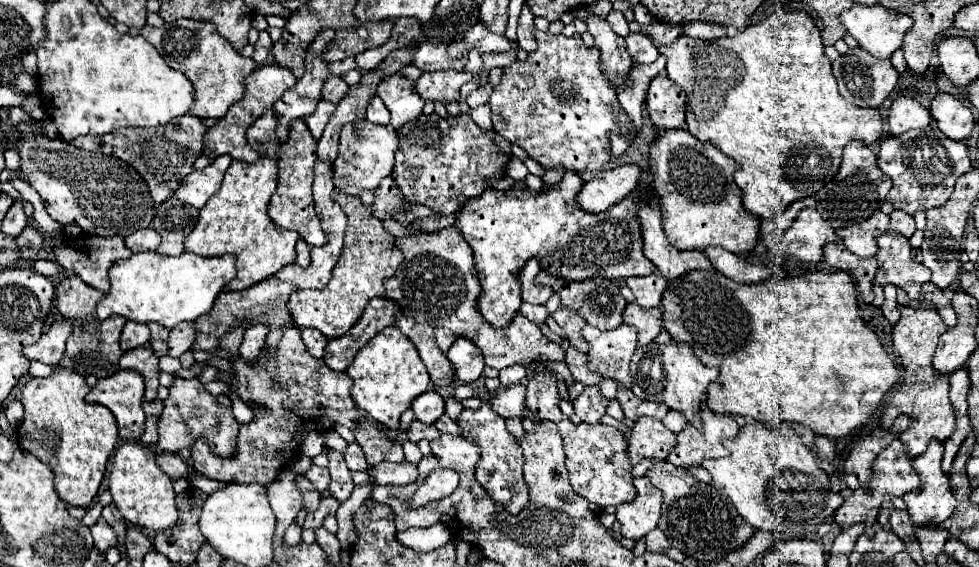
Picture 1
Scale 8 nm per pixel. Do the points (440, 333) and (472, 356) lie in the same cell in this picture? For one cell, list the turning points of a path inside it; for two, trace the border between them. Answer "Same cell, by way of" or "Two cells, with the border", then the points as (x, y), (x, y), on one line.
Two cells, with the border (446, 353), (449, 351), (449, 348), (451, 348), (451, 346), (458, 340), (458, 337)

